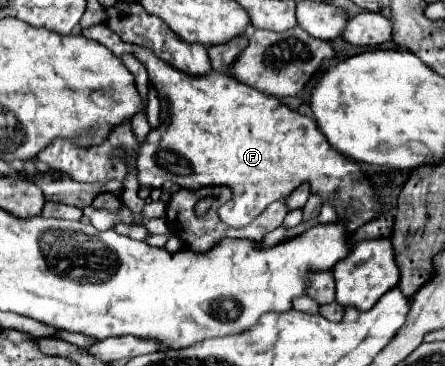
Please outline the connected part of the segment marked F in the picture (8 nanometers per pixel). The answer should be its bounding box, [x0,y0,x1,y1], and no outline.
[38,25,382,233]

